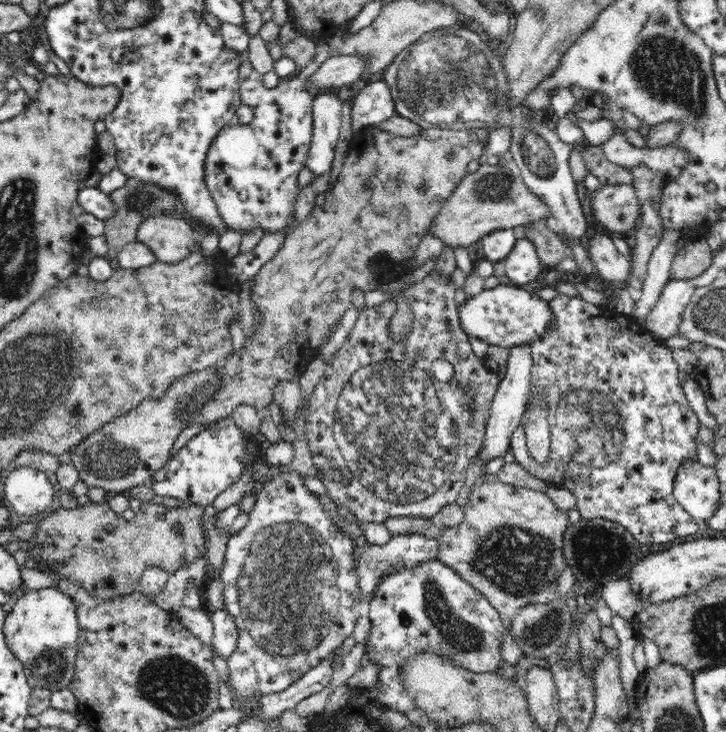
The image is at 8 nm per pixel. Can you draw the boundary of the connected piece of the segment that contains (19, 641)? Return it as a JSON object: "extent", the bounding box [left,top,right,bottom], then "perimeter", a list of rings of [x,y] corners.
{"extent":[4,585,78,692],"perimeter":[[[56,585],[39,590],[26,591],[13,601],[13,609],[4,620],[4,639],[14,657],[24,665],[24,673],[31,687],[48,688],[52,692],[66,688],[73,679],[75,658],[78,650],[78,615],[76,605],[69,594],[63,593]]]}

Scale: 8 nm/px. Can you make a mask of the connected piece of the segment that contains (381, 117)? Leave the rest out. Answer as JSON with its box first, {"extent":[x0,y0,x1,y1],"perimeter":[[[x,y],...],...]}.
{"extent":[351,80,394,135],"perimeter":[[[382,80],[370,82],[351,98],[351,130],[354,135],[394,116],[389,86]]]}

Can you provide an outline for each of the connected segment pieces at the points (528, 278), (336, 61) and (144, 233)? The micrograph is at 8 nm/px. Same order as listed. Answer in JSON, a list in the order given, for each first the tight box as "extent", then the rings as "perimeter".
[{"extent":[503,235,543,287],"perimeter":[[[519,235],[512,252],[503,261],[504,282],[515,286],[529,287],[543,268],[534,244],[522,235]]]},{"extent":[306,55,366,91],"perimeter":[[[338,55],[327,58],[319,69],[308,76],[306,89],[314,91],[332,90],[332,87],[351,86],[362,72],[366,72],[366,59],[360,55]]]},{"extent":[137,214,205,264],"perimeter":[[[156,214],[151,217],[146,217],[140,223],[137,229],[137,242],[148,246],[148,248],[154,252],[157,261],[166,264],[177,264],[185,260],[192,252],[195,252],[197,248],[195,243],[197,241],[200,243],[205,235],[202,230],[194,228],[194,226],[180,214]]]}]

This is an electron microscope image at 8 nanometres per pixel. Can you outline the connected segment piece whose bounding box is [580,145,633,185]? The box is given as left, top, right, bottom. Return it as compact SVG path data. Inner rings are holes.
M585 145L580 151L580 156L584 159L587 172L594 174L600 185L609 185L610 183L630 185L633 181L631 169L608 161L601 145Z

